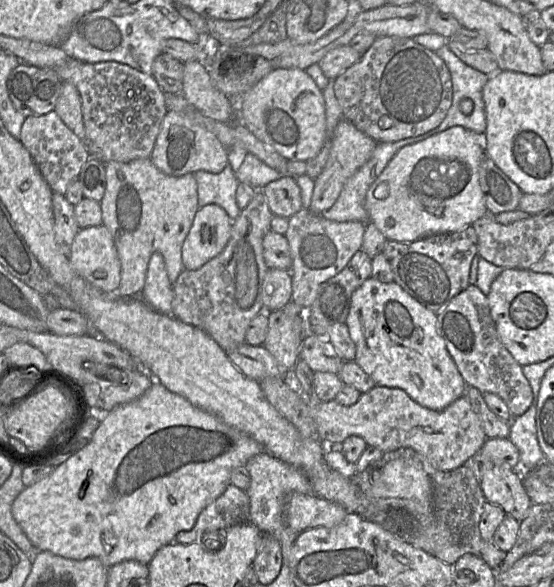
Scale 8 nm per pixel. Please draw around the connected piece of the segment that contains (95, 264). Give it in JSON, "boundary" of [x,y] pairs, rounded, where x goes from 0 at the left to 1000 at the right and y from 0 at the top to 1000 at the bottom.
{"boundary":[[[182,382],[146,388],[128,417],[125,446],[166,487],[190,499],[209,499],[218,480],[218,446],[206,407]]]}

